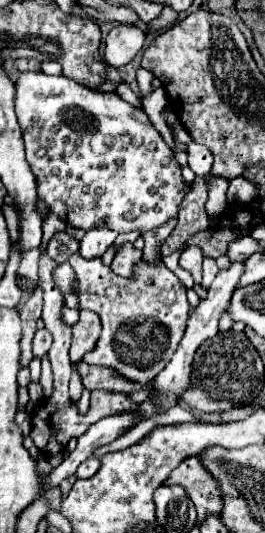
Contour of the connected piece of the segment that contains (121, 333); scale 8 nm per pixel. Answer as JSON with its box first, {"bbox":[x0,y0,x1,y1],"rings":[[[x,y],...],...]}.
{"bbox":[68,252,190,382],"rings":[[[74,252],[68,262],[80,282],[78,306],[96,312],[102,320],[100,338],[94,350],[86,352],[82,360],[88,364],[114,368],[132,382],[152,382],[168,364],[168,358],[172,358],[184,334],[190,306],[182,280],[178,280],[164,266],[160,256],[156,256],[154,264],[140,260],[130,278],[114,274],[106,264],[102,264],[100,258],[82,258],[80,252]]]}

